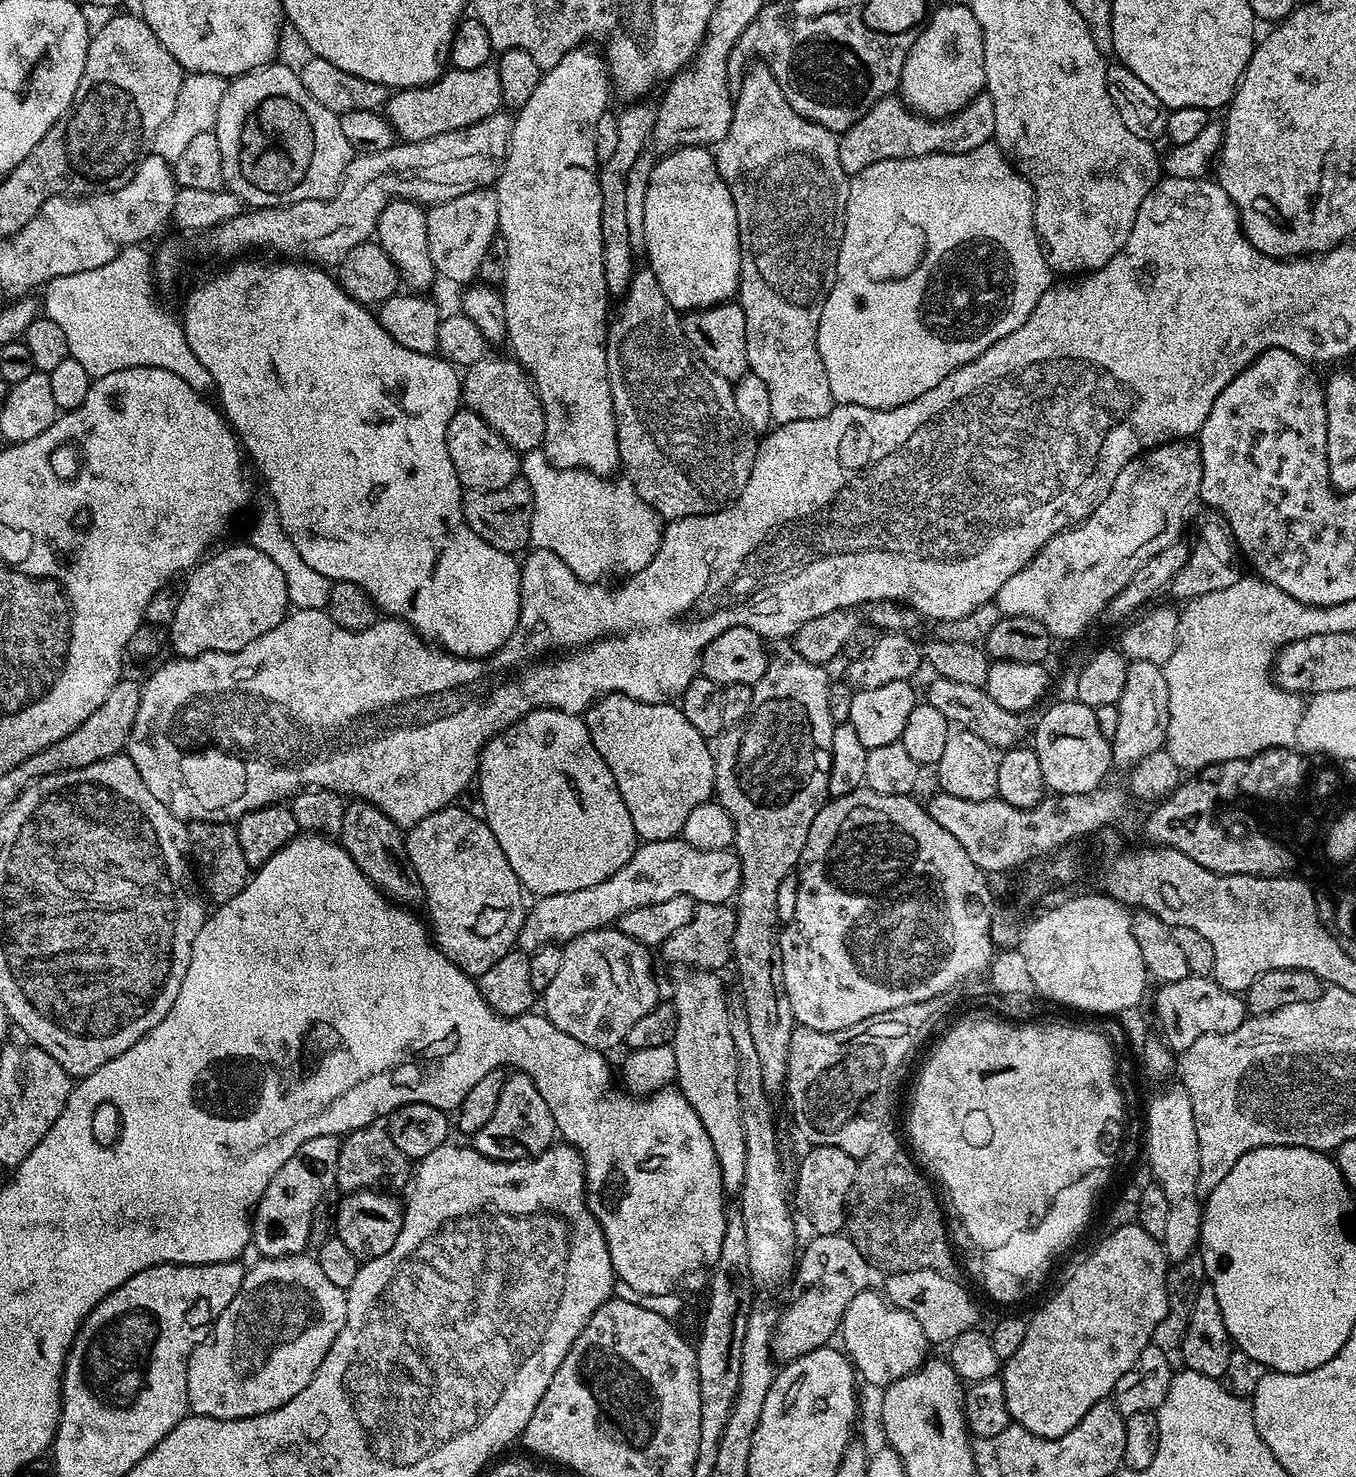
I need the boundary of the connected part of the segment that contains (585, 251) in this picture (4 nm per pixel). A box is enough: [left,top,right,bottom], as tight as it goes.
[494,46,621,478]

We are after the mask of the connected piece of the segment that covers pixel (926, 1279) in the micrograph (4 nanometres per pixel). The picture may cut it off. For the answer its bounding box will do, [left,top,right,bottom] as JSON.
[882,1270,977,1346]

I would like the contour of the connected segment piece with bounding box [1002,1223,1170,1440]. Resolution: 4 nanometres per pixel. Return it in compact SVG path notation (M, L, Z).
M1137 1223L1113 1228L1107 1234L1109 1236L1069 1274L1068 1281L1033 1316L1027 1317L1026 1338L1022 1338L1022 1346L1018 1346L1018 1351L1002 1364L1006 1410L1011 1423L1021 1424L1026 1430L1030 1430L1030 1434L1038 1434L1047 1440L1062 1438L1062 1434L1070 1434L1070 1430L1074 1430L1074 1426L1078 1426L1078 1422L1082 1422L1082 1418L1086 1418L1086 1414L1093 1406L1111 1397L1118 1378L1122 1378L1122 1374L1126 1374L1126 1370L1130 1370L1130 1366L1134 1366L1134 1362L1138 1362L1138 1354L1142 1354L1142 1350L1146 1350L1146 1346L1152 1342L1154 1330L1158 1330L1158 1322L1162 1322L1162 1318L1166 1318L1170 1307L1168 1303L1168 1269L1170 1265L1168 1257L1164 1255L1163 1243L1154 1239L1150 1234L1146 1234L1146 1230L1142 1230L1142 1226Z

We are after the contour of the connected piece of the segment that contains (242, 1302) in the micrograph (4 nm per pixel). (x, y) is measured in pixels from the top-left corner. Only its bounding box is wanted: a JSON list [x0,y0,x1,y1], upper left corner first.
[186,1255,348,1420]

